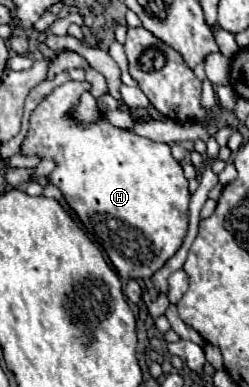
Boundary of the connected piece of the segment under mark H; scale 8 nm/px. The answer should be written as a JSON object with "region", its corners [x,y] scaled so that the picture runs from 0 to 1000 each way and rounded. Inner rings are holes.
{"region":[[[273,207],[185,248],[120,295],[120,336],[80,377],[80,398],[153,403],[161,413],[209,408],[225,434],[193,450],[193,470],[241,486],[265,527],[305,548],[361,615],[410,636],[474,713],[498,724],[594,724],[731,636],[755,594],[755,465],[739,460],[731,429],[691,408],[675,372],[466,331],[426,300],[394,300],[378,315],[321,315],[289,300],[337,238],[361,238],[361,212]]]}

